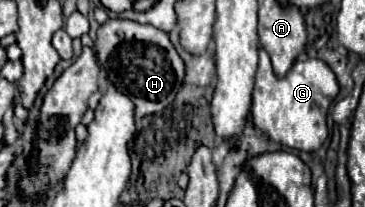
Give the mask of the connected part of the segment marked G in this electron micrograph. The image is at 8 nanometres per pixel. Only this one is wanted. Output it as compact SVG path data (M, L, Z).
M259 47L259 67L253 87L251 121L253 125L267 133L273 141L289 149L317 151L327 139L327 113L331 103L339 93L335 73L321 59L295 61L285 77L277 77L271 59L263 47Z

